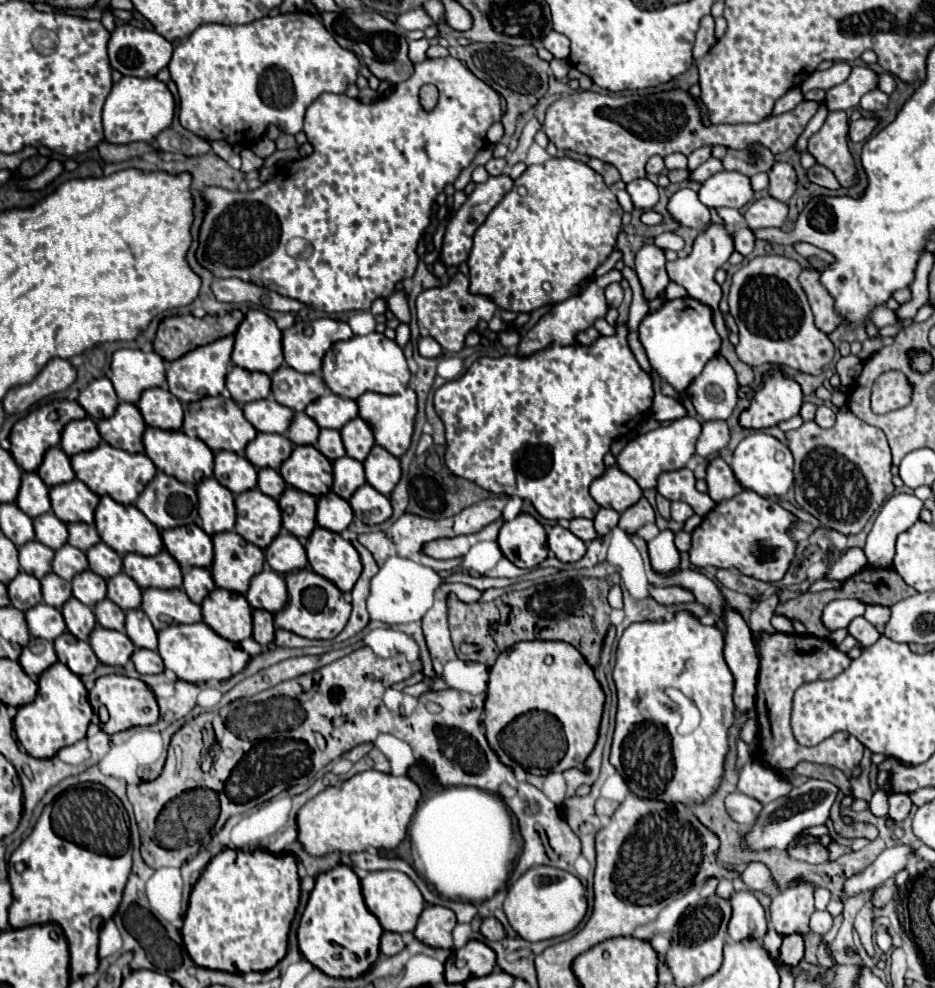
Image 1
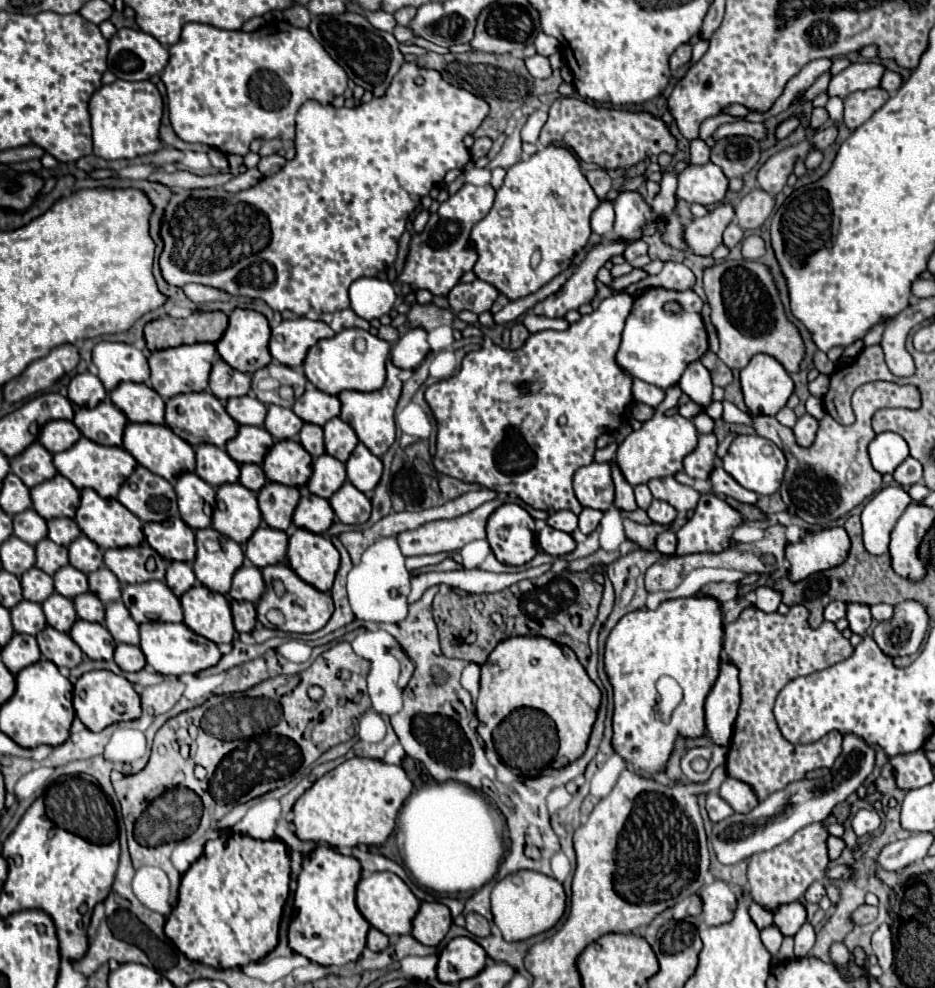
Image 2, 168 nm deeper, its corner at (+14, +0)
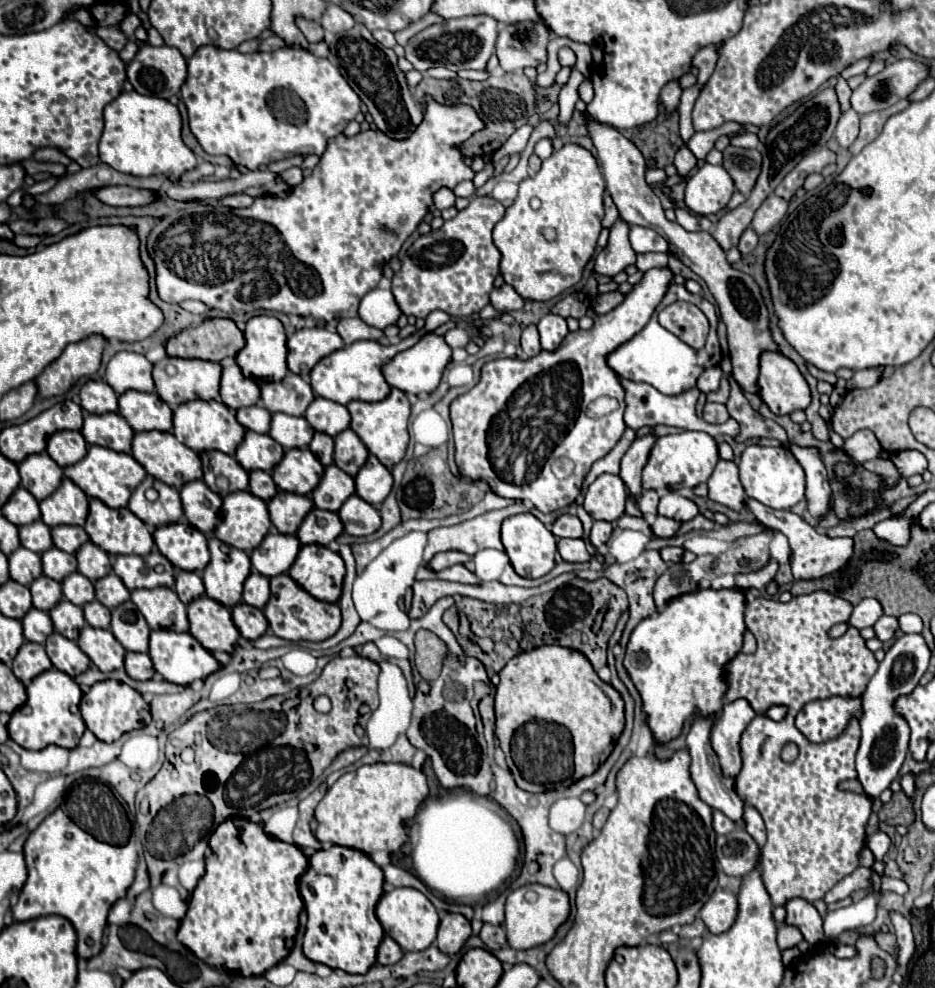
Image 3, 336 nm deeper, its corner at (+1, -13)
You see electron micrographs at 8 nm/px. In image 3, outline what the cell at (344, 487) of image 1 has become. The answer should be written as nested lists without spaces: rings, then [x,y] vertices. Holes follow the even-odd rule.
[[[329,465],[319,481],[319,487],[311,491],[311,499],[317,509],[339,511],[343,501],[355,493],[355,481],[337,465]]]

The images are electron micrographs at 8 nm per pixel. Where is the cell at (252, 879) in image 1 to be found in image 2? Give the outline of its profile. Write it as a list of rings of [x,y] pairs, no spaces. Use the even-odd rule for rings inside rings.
[[[232,834],[232,836],[220,836],[216,840],[208,840],[206,846],[204,846],[204,854],[184,872],[182,876],[182,882],[180,882],[180,896],[178,896],[178,904],[176,908],[172,910],[172,914],[166,918],[166,926],[164,926],[164,932],[166,936],[178,946],[178,950],[182,954],[186,954],[186,958],[190,958],[192,962],[200,962],[200,964],[206,964],[206,966],[212,966],[212,968],[242,968],[250,962],[258,962],[262,960],[268,952],[272,952],[278,944],[278,916],[282,916],[282,908],[284,908],[284,902],[290,894],[290,875],[291,875],[291,861],[288,855],[288,850],[284,846],[284,842],[280,840],[254,840],[254,838],[248,838],[248,836],[240,836],[240,834]]]

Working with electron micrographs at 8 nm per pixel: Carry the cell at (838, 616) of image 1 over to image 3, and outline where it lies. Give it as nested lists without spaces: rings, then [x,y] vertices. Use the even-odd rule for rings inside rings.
[[[863,599],[851,613],[851,625],[857,629],[873,627],[881,615],[883,615],[883,607],[877,599]]]

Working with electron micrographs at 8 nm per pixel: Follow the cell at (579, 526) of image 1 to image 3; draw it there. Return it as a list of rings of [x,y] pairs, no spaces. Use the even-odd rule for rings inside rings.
[[[563,513],[553,525],[551,525],[551,533],[555,537],[583,537],[583,525],[579,521],[577,515],[569,515],[569,513]]]

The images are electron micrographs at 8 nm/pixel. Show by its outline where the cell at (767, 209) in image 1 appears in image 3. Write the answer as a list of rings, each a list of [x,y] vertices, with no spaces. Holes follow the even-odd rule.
[[[771,193],[761,203],[761,207],[755,211],[751,227],[755,229],[757,235],[765,235],[765,233],[769,233],[785,217],[785,213],[787,213],[787,201],[779,199],[775,193]]]

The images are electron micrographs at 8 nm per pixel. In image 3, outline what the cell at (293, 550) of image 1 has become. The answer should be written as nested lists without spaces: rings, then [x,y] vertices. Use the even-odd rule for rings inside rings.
[[[277,531],[267,533],[259,547],[251,551],[251,565],[265,577],[275,577],[279,573],[285,573],[297,553],[301,549],[301,543],[295,535],[281,535]]]

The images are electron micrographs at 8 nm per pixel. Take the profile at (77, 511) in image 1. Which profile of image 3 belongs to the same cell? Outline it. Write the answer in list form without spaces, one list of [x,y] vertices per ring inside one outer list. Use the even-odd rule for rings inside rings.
[[[63,479],[55,493],[41,501],[41,519],[49,525],[85,525],[89,511],[87,495],[69,479]]]

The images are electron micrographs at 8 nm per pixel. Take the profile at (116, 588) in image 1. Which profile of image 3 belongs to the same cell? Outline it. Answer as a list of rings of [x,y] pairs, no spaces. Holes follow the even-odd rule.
[[[109,573],[109,575],[95,581],[95,597],[107,609],[113,609],[119,603],[129,599],[129,589],[125,587],[125,583],[115,573]]]

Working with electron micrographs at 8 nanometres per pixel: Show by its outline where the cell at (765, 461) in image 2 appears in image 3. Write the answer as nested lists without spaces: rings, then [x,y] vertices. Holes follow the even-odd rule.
[[[747,445],[739,461],[739,475],[745,493],[771,509],[791,509],[805,497],[805,471],[789,447]]]

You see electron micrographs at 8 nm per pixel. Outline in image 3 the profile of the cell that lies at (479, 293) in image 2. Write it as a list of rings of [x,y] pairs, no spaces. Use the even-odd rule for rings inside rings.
[[[503,285],[499,289],[493,289],[491,293],[491,305],[503,313],[503,311],[515,311],[515,309],[521,309],[525,305],[525,299],[511,287],[511,285]]]

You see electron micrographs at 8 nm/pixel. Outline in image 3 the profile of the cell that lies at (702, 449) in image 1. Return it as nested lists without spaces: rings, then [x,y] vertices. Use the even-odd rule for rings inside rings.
[[[721,459],[707,483],[709,483],[709,499],[713,499],[733,511],[739,511],[739,513],[745,511],[747,495],[739,481],[735,463]]]

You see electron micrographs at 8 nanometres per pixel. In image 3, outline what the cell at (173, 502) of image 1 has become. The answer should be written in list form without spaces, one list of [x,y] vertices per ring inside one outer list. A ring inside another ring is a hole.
[[[147,475],[143,483],[139,483],[139,487],[131,493],[127,507],[151,529],[169,525],[169,523],[177,523],[183,517],[183,505],[181,505],[179,491],[151,475]],[[149,487],[155,487],[159,491],[159,499],[153,503],[145,499],[145,491]]]

